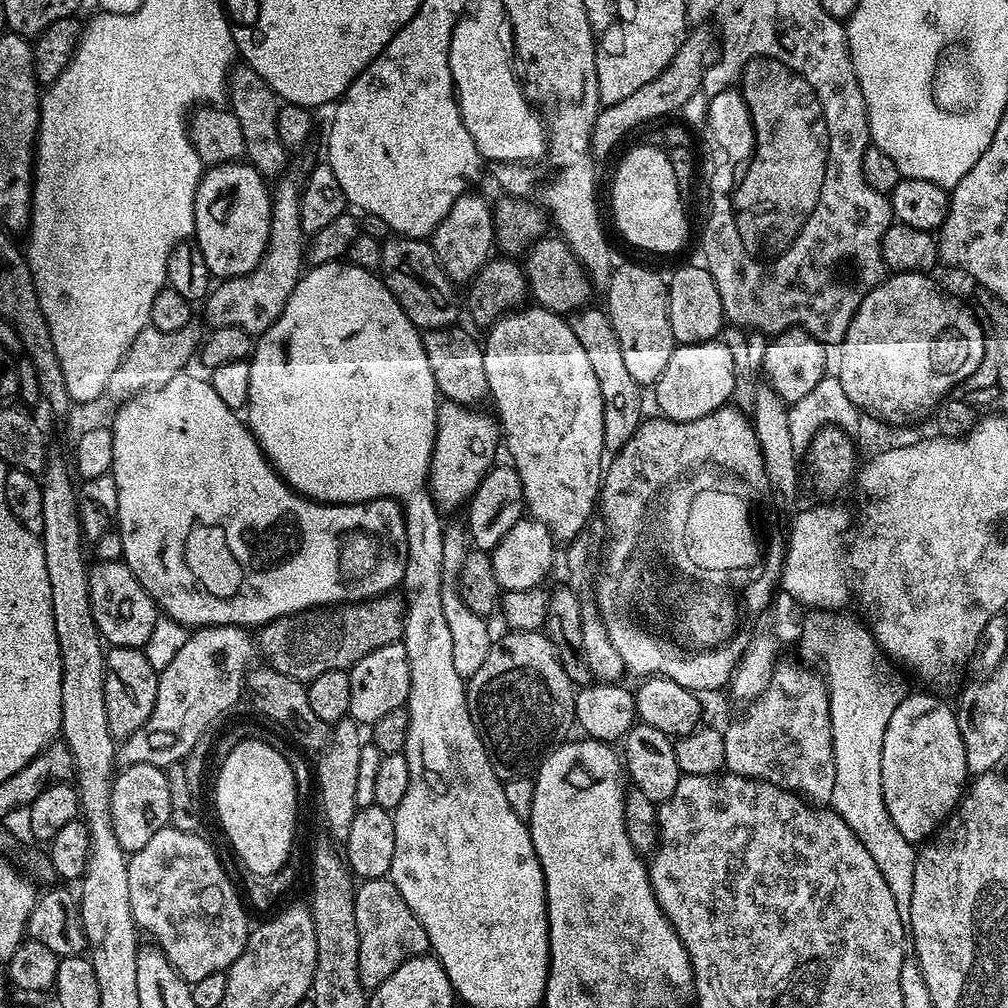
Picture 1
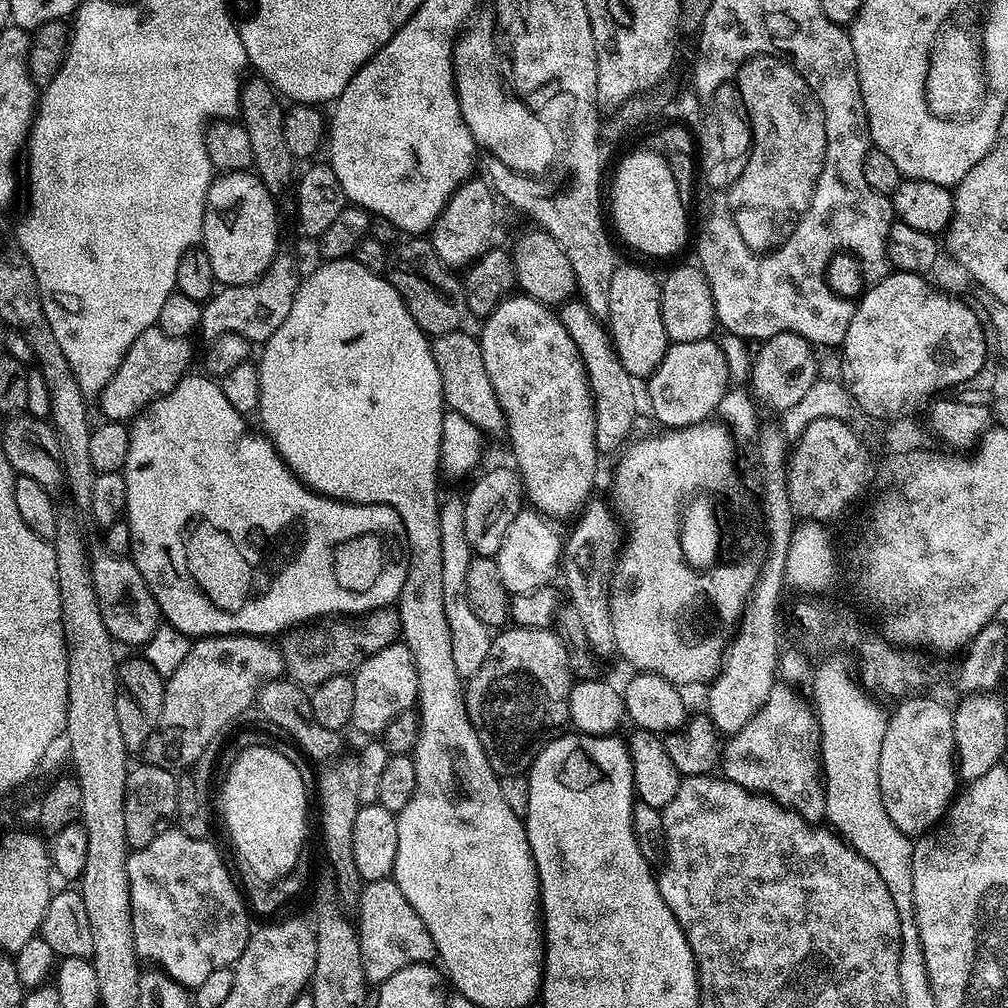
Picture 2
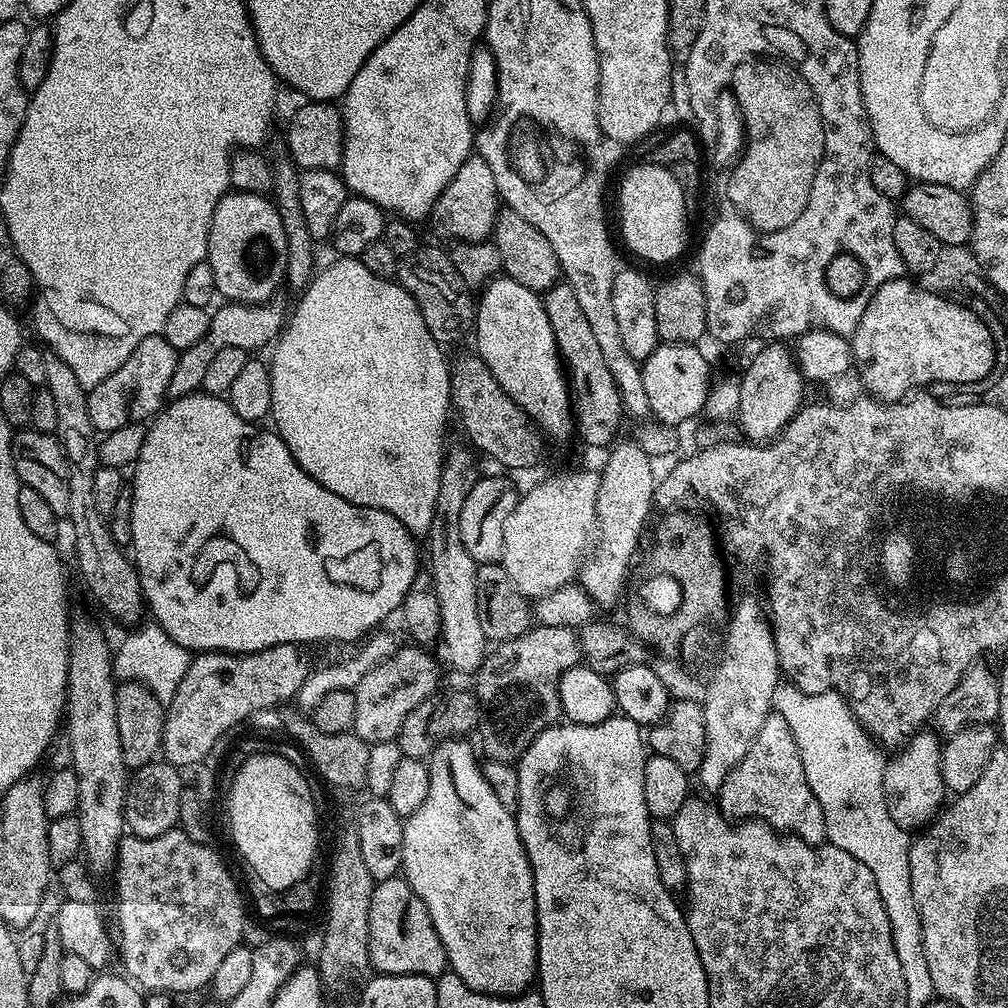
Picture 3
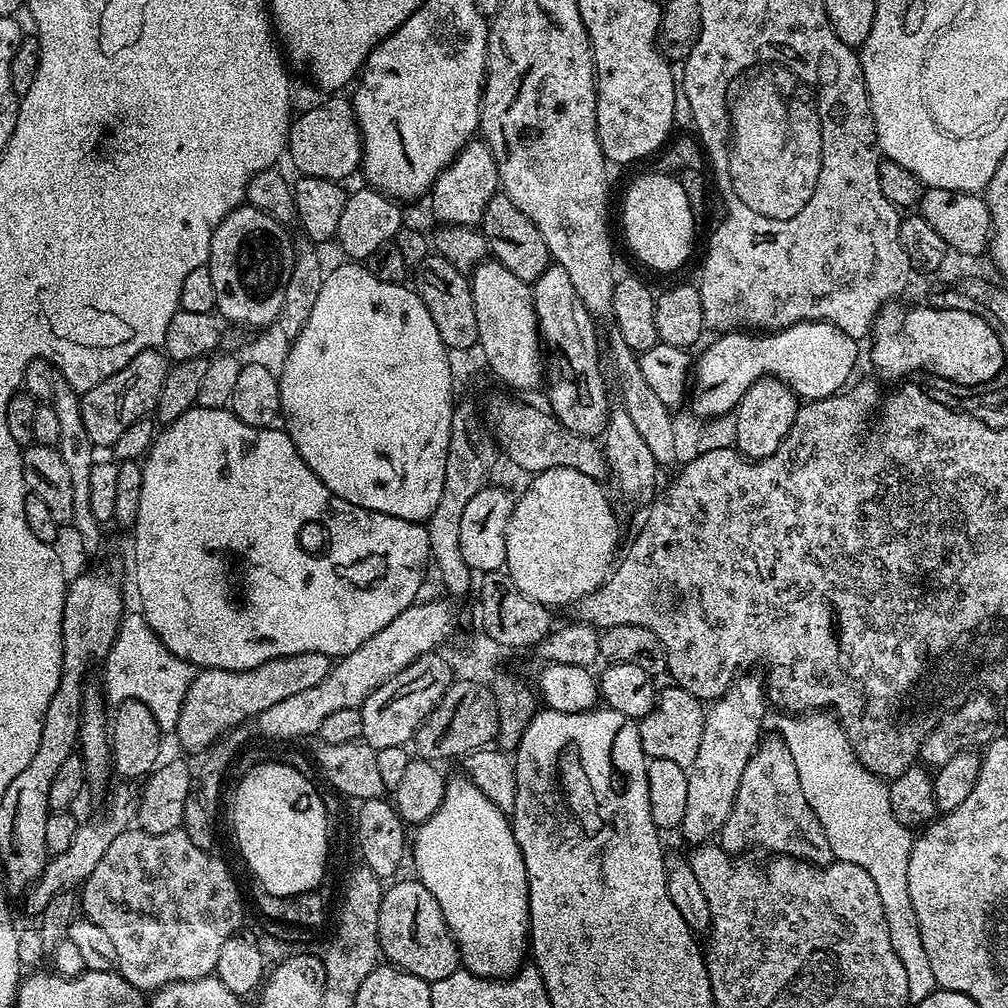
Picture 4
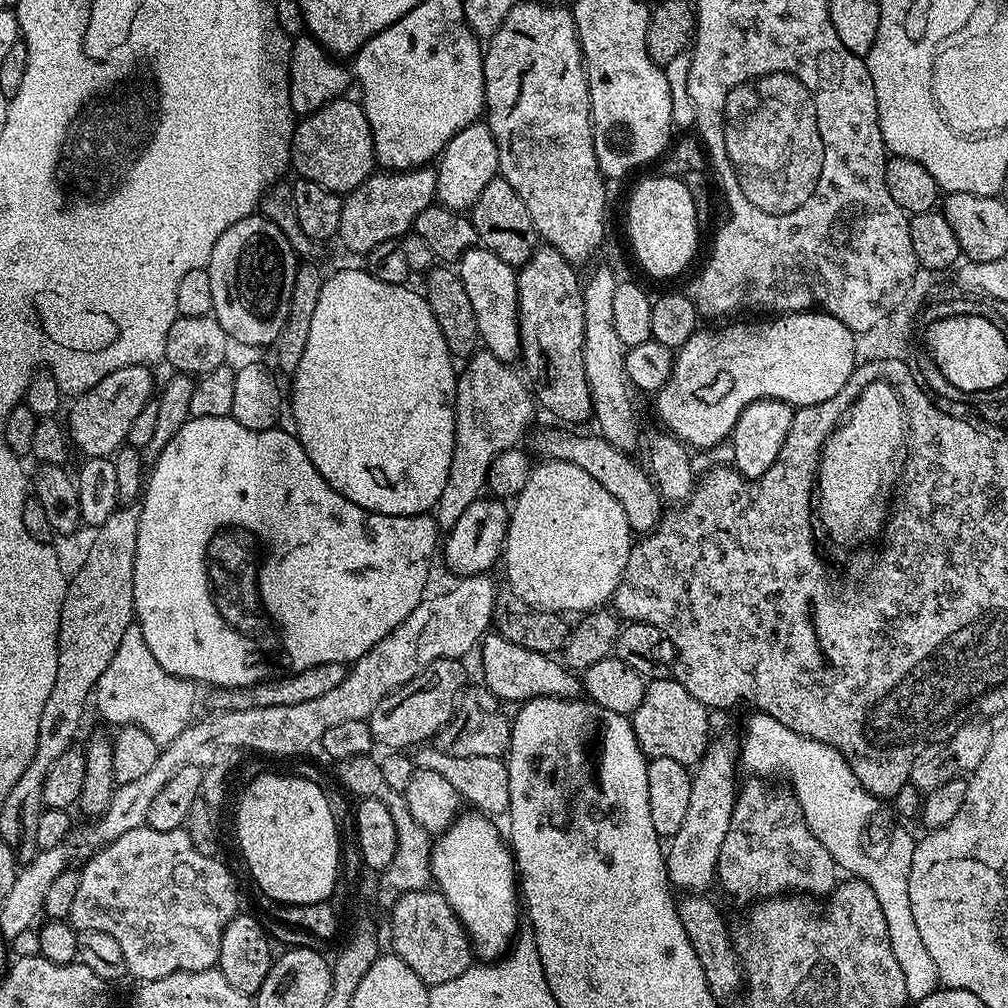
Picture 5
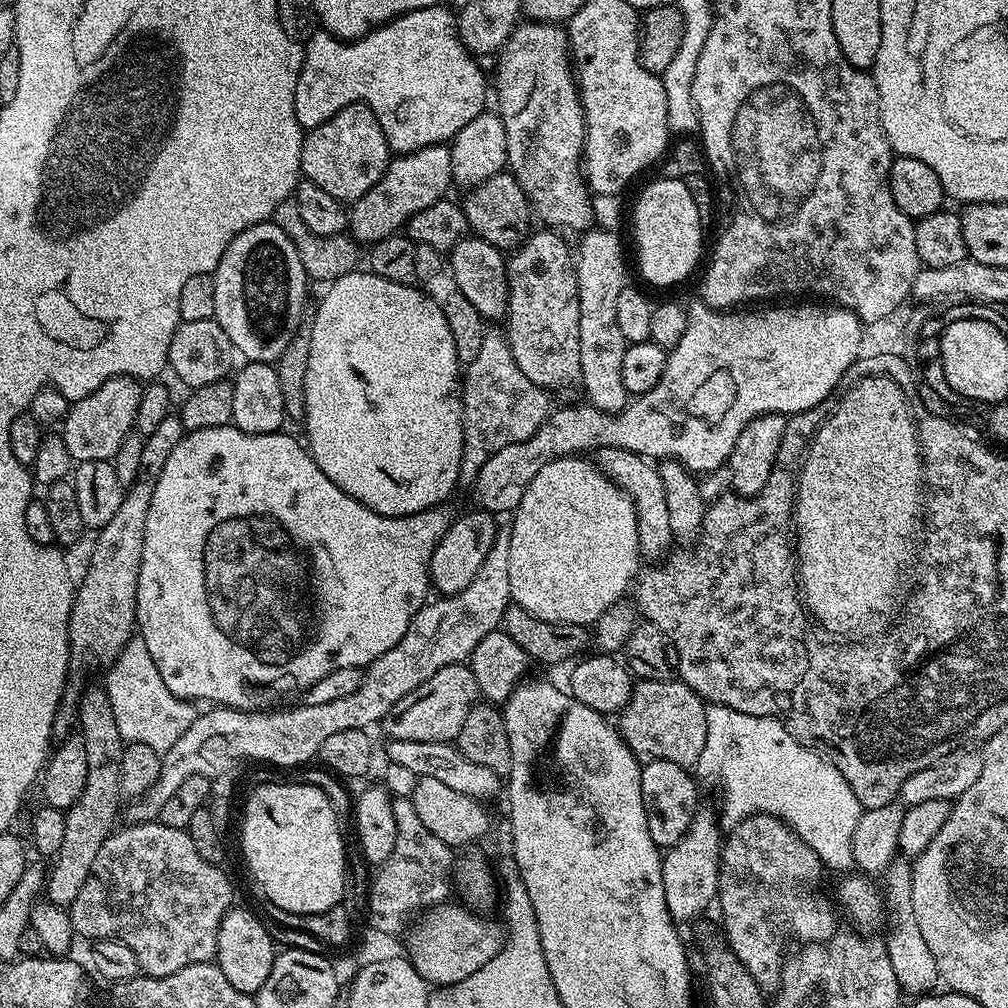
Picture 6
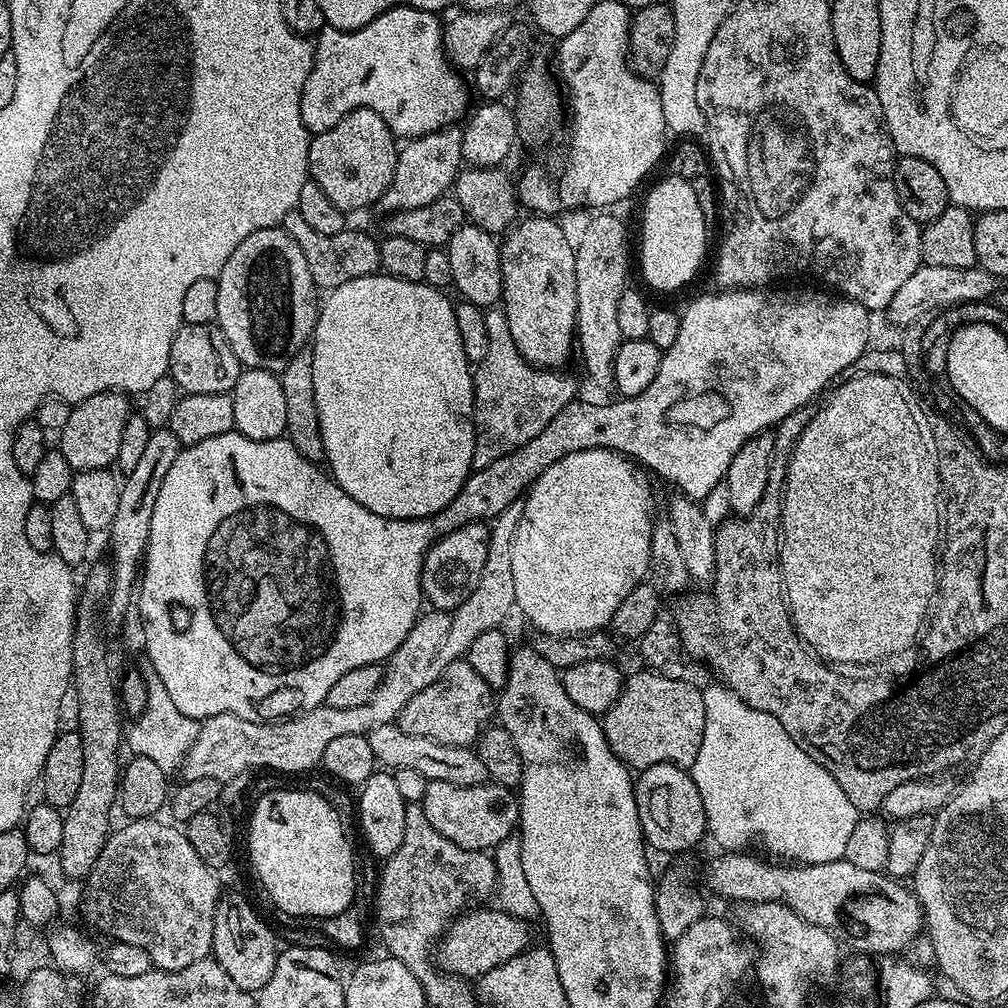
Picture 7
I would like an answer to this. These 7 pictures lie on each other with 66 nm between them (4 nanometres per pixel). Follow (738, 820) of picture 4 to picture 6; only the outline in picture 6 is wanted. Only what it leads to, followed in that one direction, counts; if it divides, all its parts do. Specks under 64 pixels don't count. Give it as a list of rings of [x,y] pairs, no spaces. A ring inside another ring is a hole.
[[[757,814],[749,816],[747,820],[743,820],[741,824],[735,824],[734,827],[723,837],[722,847],[720,849],[720,882],[718,906],[720,904],[720,920],[724,923],[723,939],[726,941],[732,953],[742,962],[742,966],[746,966],[746,970],[750,970],[750,974],[754,978],[754,982],[758,982],[760,987],[765,990],[772,990],[779,985],[780,971],[786,966],[784,960],[784,943],[793,936],[799,942],[827,942],[831,936],[835,936],[838,931],[836,925],[837,909],[828,902],[824,896],[819,896],[812,887],[820,880],[820,875],[825,875],[826,869],[822,861],[818,858],[818,854],[814,854],[814,850],[810,850],[810,846],[806,846],[806,842],[802,842],[802,838],[798,838],[798,834],[793,832],[784,821],[777,816],[766,816]]]

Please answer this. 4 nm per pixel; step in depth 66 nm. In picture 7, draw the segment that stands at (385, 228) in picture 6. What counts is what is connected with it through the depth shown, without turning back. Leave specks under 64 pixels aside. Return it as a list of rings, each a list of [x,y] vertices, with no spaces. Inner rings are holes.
[[[449,126],[447,128],[439,128],[437,132],[415,137],[411,142],[405,144],[408,145],[405,148],[403,145],[396,153],[394,178],[390,182],[390,186],[380,195],[378,201],[378,208],[381,208],[384,214],[401,212],[407,208],[417,208],[418,206],[426,206],[430,202],[434,202],[453,187],[462,169],[464,155],[462,154],[462,131],[459,127]]]

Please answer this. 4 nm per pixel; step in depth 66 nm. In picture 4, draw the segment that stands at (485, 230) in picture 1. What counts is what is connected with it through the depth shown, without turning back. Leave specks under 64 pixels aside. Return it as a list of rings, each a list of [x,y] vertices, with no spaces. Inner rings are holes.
[[[473,138],[459,154],[440,172],[430,189],[432,212],[440,224],[457,224],[463,228],[476,228],[486,212],[487,203],[500,188],[498,166],[494,154],[483,138]]]

